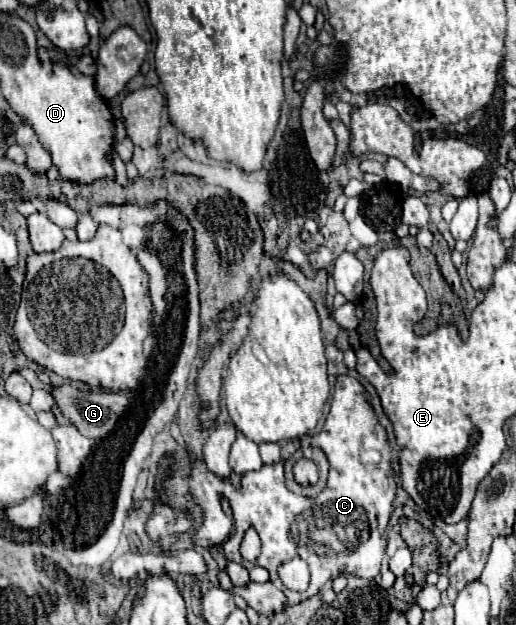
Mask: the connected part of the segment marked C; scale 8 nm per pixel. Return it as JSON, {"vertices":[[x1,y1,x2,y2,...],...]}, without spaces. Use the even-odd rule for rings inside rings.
{"vertices":[[336,378,330,404,332,408,326,416,326,424,322,432,314,436,314,446,322,448,330,462,328,484,314,500,296,496,286,488,282,464,264,464,258,472,244,474,240,478,240,488,236,488,230,480,222,480,220,476,212,474,202,460,194,460,194,466,188,474,188,486,192,494,216,490,230,502,234,530,232,536,220,544,226,560,234,560,242,566,252,566,252,562,246,562,240,556,240,544,246,528,254,528,258,532,262,554,260,558,256,558,256,564,264,566,270,572,270,582,284,592,286,606,294,606,312,598,336,574,354,572,362,574,362,578,374,578,380,572,396,484,390,474,392,468,386,432,376,422,366,398,368,394,356,378],[294,556,300,556,308,562,310,586,306,592,290,592,278,578,274,578,276,568,282,562,292,560]]}

